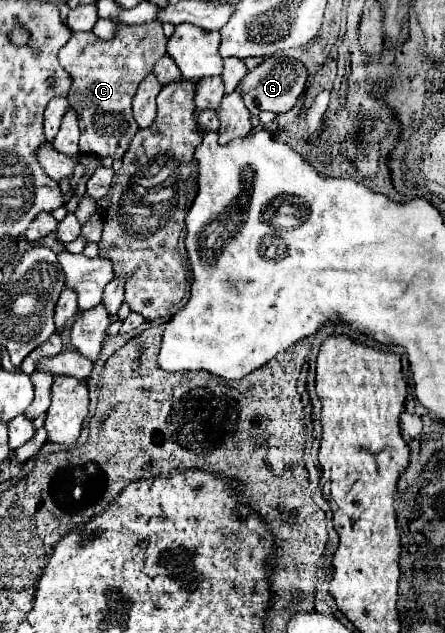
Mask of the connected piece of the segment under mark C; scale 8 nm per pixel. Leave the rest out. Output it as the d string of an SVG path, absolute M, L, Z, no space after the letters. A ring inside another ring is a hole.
M161 21L147 25L121 25L111 41L101 41L93 33L73 33L71 41L59 51L59 63L73 79L67 101L79 119L81 155L93 153L111 159L121 159L125 155L139 129L131 111L133 95L139 83L153 71L153 65L167 53L165 47L167 37Z

